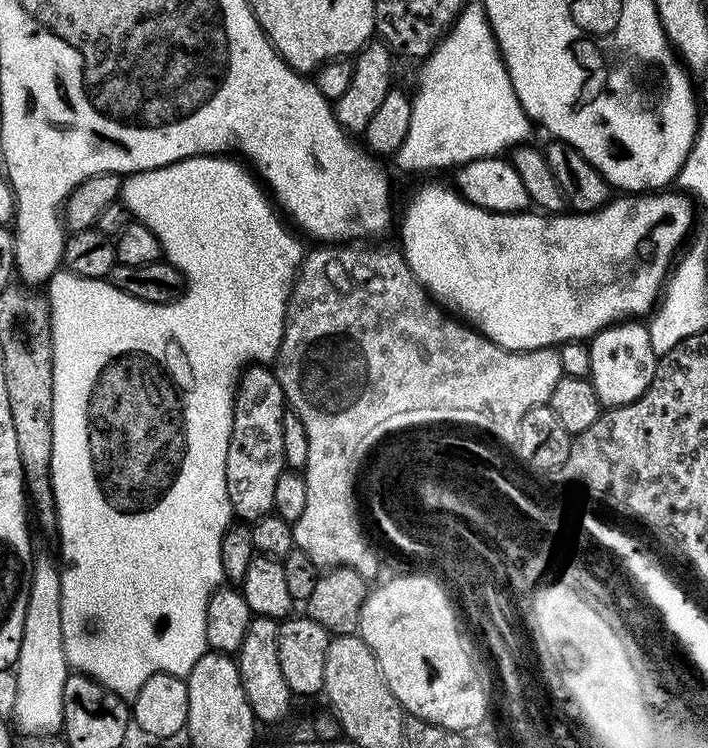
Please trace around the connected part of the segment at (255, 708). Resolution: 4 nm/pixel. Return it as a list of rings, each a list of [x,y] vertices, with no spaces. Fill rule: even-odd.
[[[258,616],[252,619],[246,630],[246,638],[242,640],[240,651],[234,659],[238,666],[238,674],[242,678],[242,690],[246,690],[246,702],[250,702],[250,710],[261,725],[276,724],[288,716],[294,697],[290,686],[286,686],[286,677],[282,674],[278,663],[278,623],[275,620]]]

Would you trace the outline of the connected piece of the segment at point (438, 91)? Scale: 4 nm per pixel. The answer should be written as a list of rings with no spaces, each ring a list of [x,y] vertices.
[[[465,3],[458,19],[423,64],[420,89],[412,96],[410,130],[406,130],[406,142],[402,142],[394,157],[398,167],[406,172],[428,172],[431,168],[456,170],[475,160],[499,157],[529,139],[528,135],[534,129],[533,121],[528,119],[522,102],[518,102],[518,94],[514,94],[510,74],[500,56],[496,35],[492,33],[483,3]]]

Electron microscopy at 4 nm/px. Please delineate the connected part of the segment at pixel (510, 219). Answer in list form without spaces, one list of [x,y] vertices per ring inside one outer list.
[[[424,184],[412,197],[408,200],[408,205],[404,208],[404,217],[399,217],[398,228],[400,224],[400,244],[402,255],[406,263],[410,266],[410,270],[418,278],[418,282],[423,288],[427,288],[429,296],[436,301],[437,304],[443,306],[445,309],[451,310],[461,321],[467,322],[471,327],[475,328],[477,332],[493,340],[498,346],[502,346],[508,352],[529,352],[535,348],[551,348],[553,346],[563,346],[569,342],[584,342],[589,338],[601,332],[604,328],[609,328],[612,324],[619,324],[627,321],[629,318],[644,318],[655,309],[658,303],[658,297],[661,295],[662,289],[670,275],[670,269],[673,267],[674,261],[677,259],[678,253],[681,251],[680,243],[688,236],[688,231],[692,228],[692,204],[687,195],[683,191],[675,190],[657,190],[651,194],[620,194],[609,199],[608,203],[600,208],[597,212],[577,212],[575,214],[541,214],[536,210],[525,210],[523,212],[487,212],[485,208],[480,208],[476,204],[472,204],[469,200],[465,200],[460,195],[455,187],[449,186],[447,188],[444,184]]]

